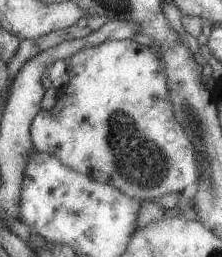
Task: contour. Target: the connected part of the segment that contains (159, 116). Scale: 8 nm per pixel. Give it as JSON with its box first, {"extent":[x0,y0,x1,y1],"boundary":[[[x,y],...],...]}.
{"extent":[30,38,199,202],"boundary":[[[130,38],[125,40],[108,40],[100,45],[81,49],[73,54],[72,57],[69,57],[66,63],[71,75],[69,83],[58,91],[56,104],[49,110],[41,109],[38,111],[30,124],[30,137],[36,150],[54,155],[70,169],[89,175],[96,181],[114,186],[117,190],[122,191],[122,193],[129,195],[131,198],[137,199],[139,202],[142,200],[158,200],[166,193],[182,192],[187,185],[194,185],[197,182],[199,175],[194,148],[182,125],[174,117],[173,105],[169,96],[170,90],[166,83],[166,76],[163,72],[161,61],[148,46],[137,44]]]}

